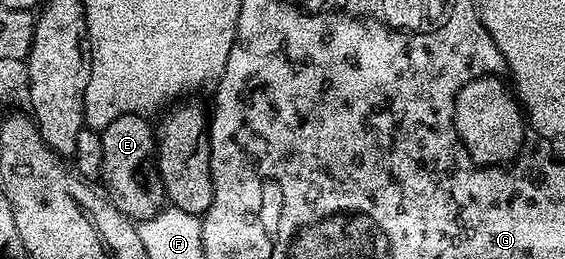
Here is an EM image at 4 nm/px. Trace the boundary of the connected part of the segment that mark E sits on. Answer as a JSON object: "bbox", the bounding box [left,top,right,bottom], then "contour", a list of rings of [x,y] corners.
{"bbox":[99,114,166,224],"contour":[[[127,114],[118,116],[118,120],[110,120],[107,128],[100,131],[102,172],[99,181],[104,182],[103,193],[119,214],[137,224],[150,220],[166,205],[164,185],[156,165],[158,138],[148,121],[145,115]]]}

